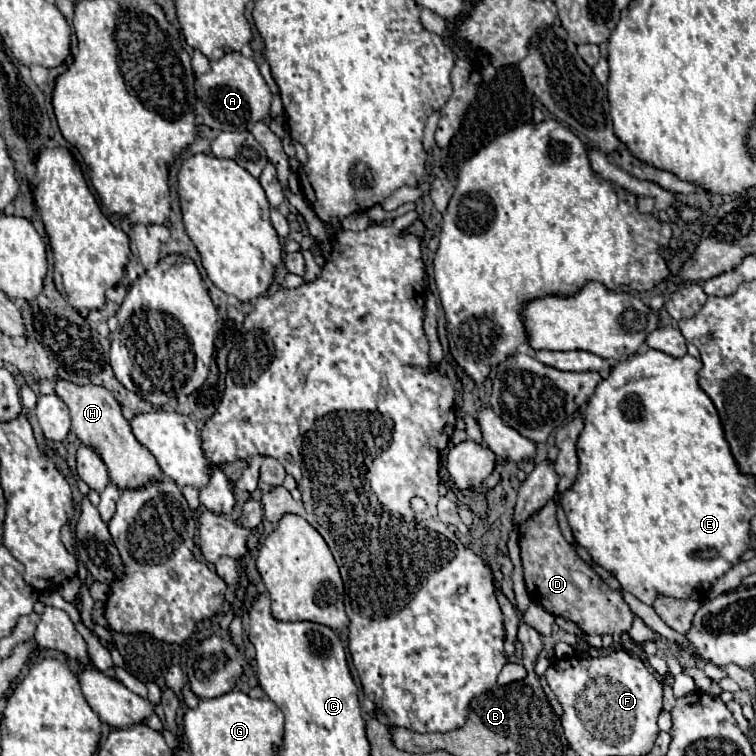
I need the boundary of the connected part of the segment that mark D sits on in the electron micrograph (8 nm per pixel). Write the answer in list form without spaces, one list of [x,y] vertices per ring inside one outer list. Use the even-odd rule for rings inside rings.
[[[548,502],[532,520],[528,520],[528,540],[520,540],[520,558],[528,594],[532,602],[540,604],[546,612],[572,620],[584,634],[620,634],[630,630],[634,620],[632,610],[622,594],[612,590],[564,540],[554,502]]]

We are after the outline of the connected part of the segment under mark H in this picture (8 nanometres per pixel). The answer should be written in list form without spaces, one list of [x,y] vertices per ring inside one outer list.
[[[62,378],[54,380],[54,390],[70,408],[72,430],[76,432],[78,440],[96,448],[96,452],[102,456],[104,464],[108,466],[110,480],[118,484],[118,488],[138,488],[138,484],[146,484],[146,480],[162,478],[162,470],[158,468],[158,462],[132,434],[132,428],[128,420],[122,416],[120,404],[112,396],[112,392],[108,392],[102,386],[94,386],[94,384],[80,386]]]

